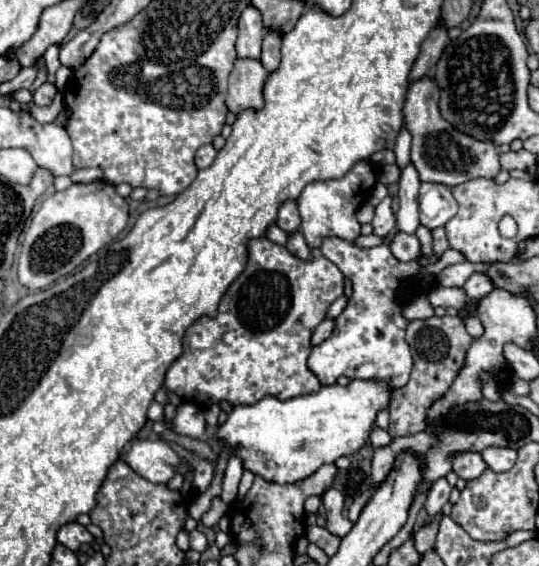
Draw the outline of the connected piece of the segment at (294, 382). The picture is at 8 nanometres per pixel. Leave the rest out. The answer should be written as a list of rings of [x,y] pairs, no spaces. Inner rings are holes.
[[[267,237],[249,243],[249,263],[245,271],[231,283],[219,303],[219,315],[215,319],[201,317],[187,329],[183,341],[183,355],[175,359],[165,377],[165,389],[179,395],[183,401],[201,409],[229,401],[231,405],[255,405],[263,397],[279,397],[287,401],[291,397],[317,393],[321,389],[319,379],[307,367],[311,353],[311,333],[325,319],[329,305],[345,291],[345,277],[323,255],[313,261],[301,261],[293,257],[285,247],[271,243]]]

